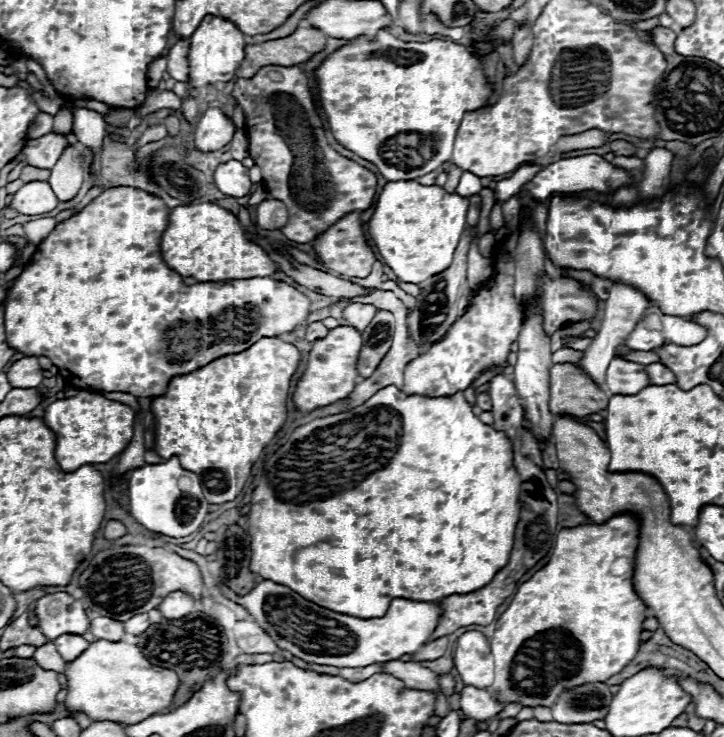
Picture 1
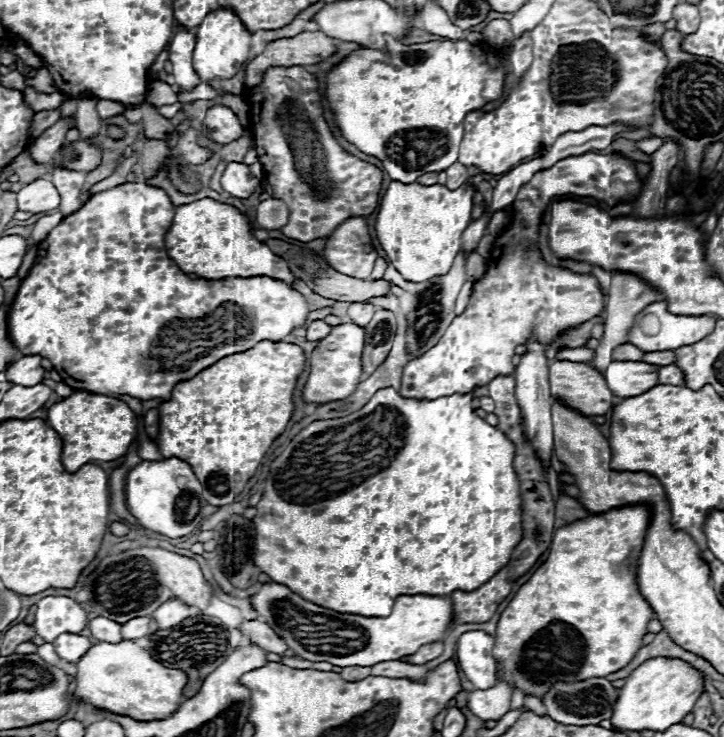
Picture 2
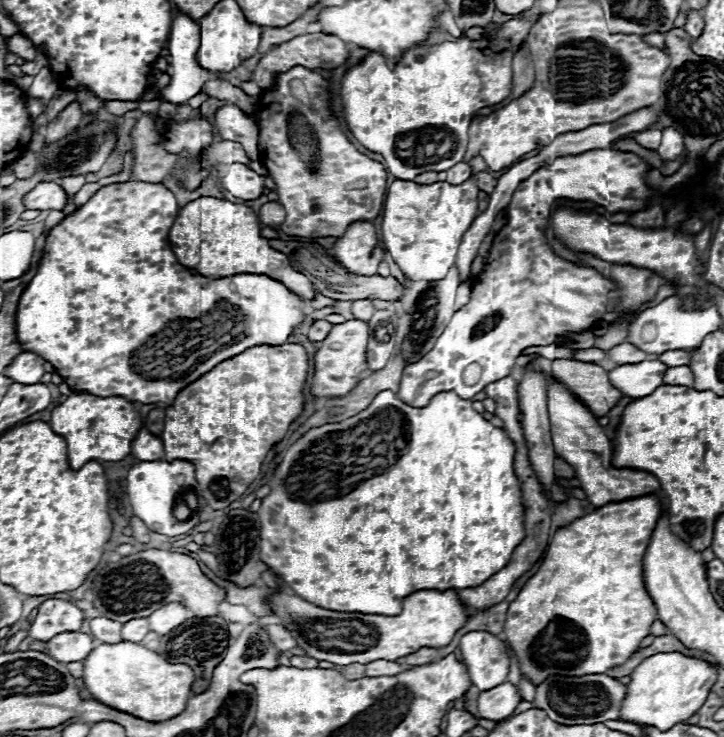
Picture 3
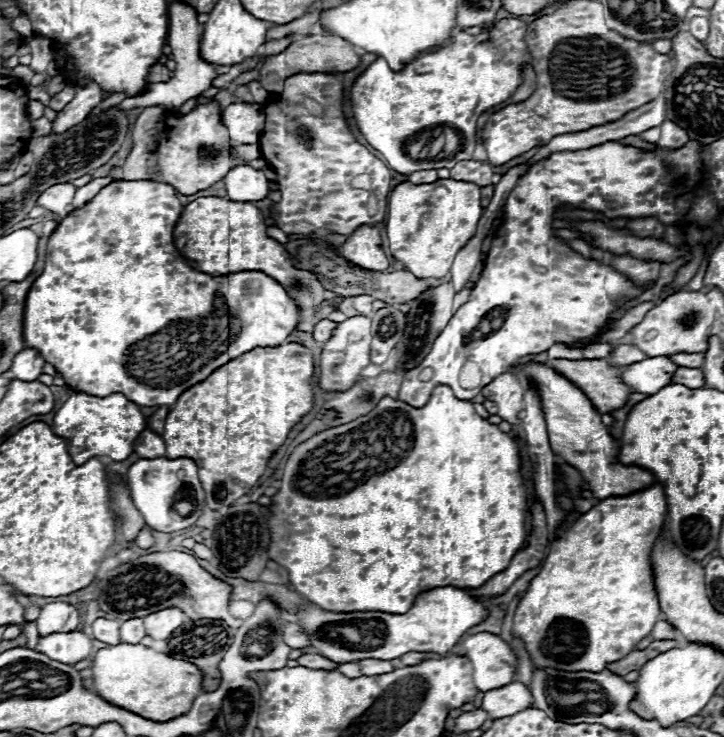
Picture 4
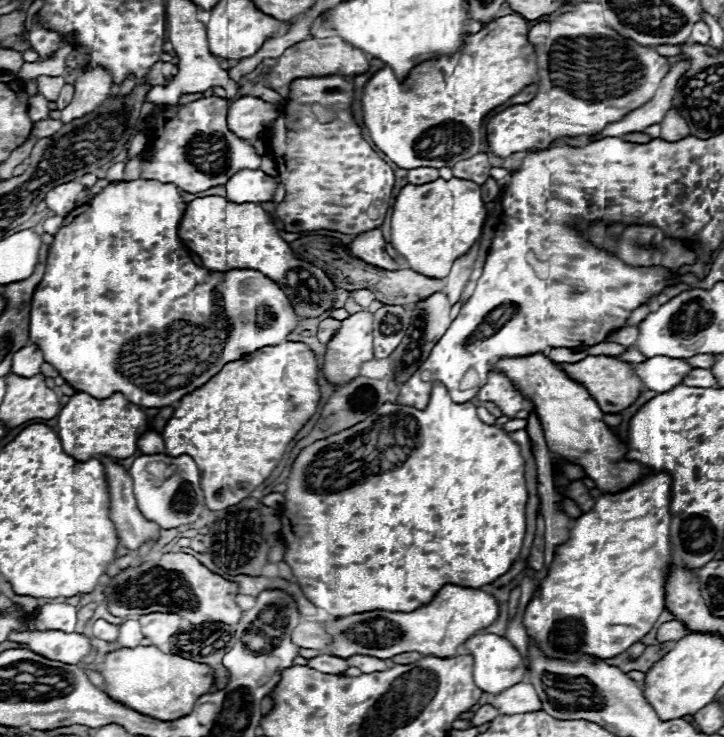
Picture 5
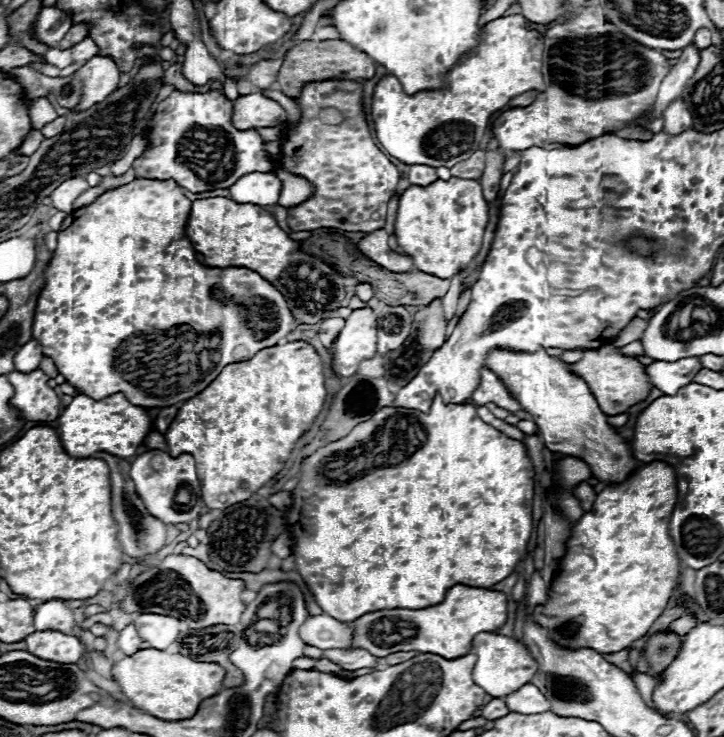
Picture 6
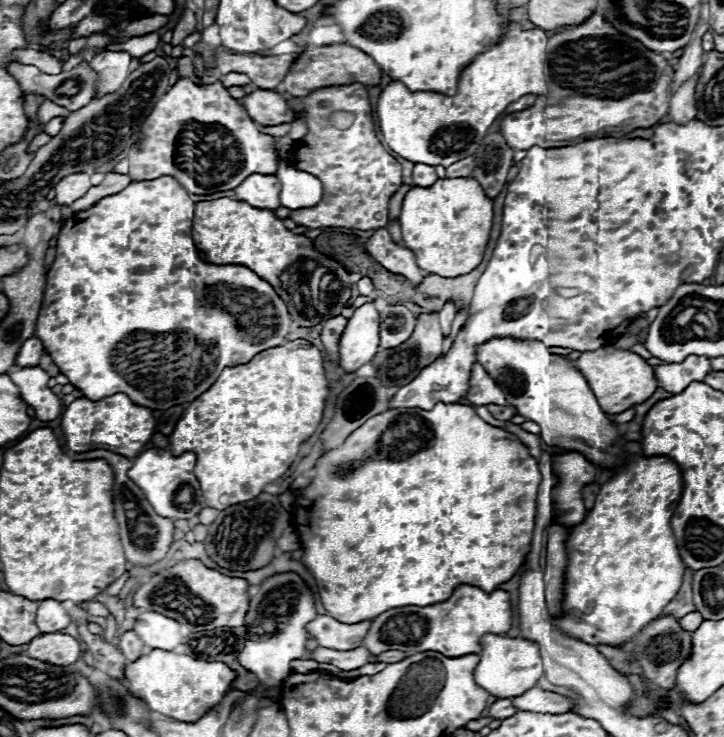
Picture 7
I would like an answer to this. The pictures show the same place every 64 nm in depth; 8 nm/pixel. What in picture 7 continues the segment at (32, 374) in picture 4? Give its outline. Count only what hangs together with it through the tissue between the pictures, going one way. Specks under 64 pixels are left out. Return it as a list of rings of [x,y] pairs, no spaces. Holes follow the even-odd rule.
[[[32,336],[28,338],[22,346],[20,346],[20,352],[16,356],[16,364],[20,368],[28,368],[28,366],[36,366],[40,362],[40,356],[44,352],[44,346],[42,346],[42,340],[38,336]]]

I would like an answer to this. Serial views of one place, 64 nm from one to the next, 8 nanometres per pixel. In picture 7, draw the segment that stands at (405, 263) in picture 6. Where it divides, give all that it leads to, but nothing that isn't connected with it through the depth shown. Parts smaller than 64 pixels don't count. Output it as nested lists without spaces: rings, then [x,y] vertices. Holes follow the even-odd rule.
[[[386,228],[374,232],[374,236],[366,242],[366,252],[388,272],[404,276],[412,286],[418,286],[424,278],[424,272],[416,264],[414,252],[406,246],[396,244]]]

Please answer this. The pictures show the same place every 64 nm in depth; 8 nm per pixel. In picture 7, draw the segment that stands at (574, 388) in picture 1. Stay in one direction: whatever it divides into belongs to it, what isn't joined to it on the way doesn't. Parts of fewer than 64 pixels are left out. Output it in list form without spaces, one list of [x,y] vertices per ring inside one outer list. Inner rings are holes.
[[[612,346],[598,348],[594,352],[582,352],[578,360],[574,360],[574,366],[584,374],[588,380],[600,408],[610,414],[620,414],[634,404],[642,404],[658,390],[658,380],[654,374],[654,366],[650,366],[642,356],[634,352],[616,350]]]

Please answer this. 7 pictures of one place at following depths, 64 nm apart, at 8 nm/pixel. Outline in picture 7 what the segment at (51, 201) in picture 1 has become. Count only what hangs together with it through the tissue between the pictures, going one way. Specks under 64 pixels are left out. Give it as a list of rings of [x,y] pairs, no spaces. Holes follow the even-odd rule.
[[[84,172],[70,174],[70,176],[62,178],[60,184],[56,186],[56,202],[70,206],[74,200],[78,200],[82,194],[86,194],[90,186],[92,184],[90,184],[88,174],[84,174]]]

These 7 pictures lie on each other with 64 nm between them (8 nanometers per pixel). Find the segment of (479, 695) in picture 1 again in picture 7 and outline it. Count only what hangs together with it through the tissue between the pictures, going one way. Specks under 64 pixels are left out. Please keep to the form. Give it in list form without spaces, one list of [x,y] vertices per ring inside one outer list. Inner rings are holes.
[[[530,688],[522,696],[512,698],[516,700],[516,708],[524,712],[542,712],[542,714],[566,714],[572,708],[572,702],[560,694],[546,692],[542,688]]]

